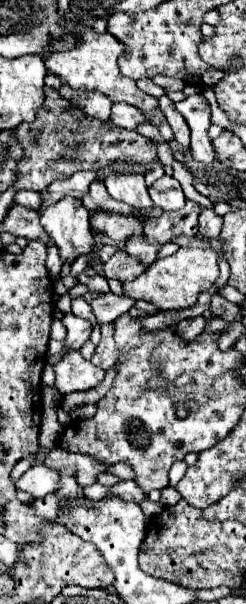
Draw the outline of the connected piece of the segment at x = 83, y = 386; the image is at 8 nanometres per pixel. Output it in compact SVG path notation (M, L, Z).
M80 352L64 354L52 368L56 374L56 388L62 394L90 390L90 388L98 386L104 378L104 370L100 370L98 366L92 366L88 360L84 360Z

